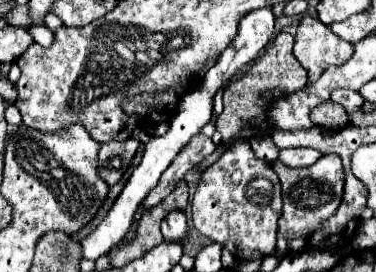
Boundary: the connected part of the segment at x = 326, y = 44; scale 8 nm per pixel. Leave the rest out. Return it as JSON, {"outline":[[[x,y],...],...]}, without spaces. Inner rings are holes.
{"outline":[[[301,17],[297,35],[295,35],[295,57],[307,69],[309,79],[317,81],[319,75],[329,67],[341,67],[341,63],[349,61],[353,55],[353,45],[337,39],[333,31],[325,23],[313,17]]]}

